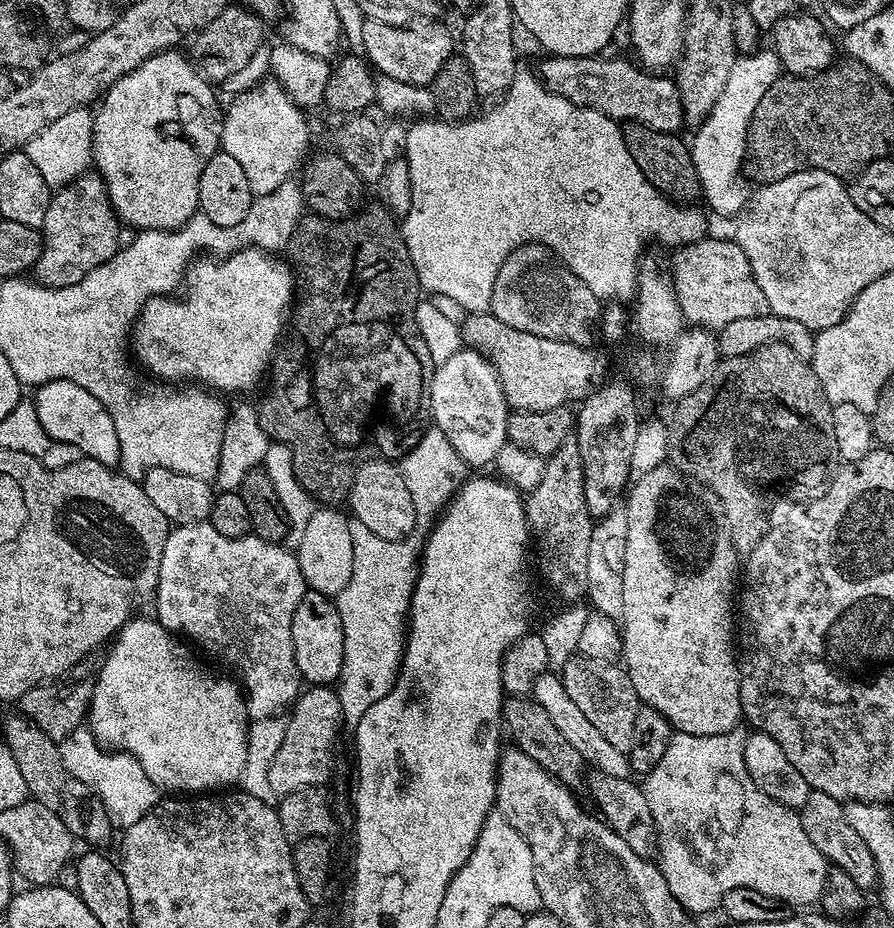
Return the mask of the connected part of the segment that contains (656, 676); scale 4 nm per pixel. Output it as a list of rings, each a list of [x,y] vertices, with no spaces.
[[[660,469],[651,471],[639,477],[640,481],[631,485],[626,496],[626,513],[629,522],[629,538],[626,545],[625,574],[623,575],[623,603],[620,616],[622,617],[622,635],[624,650],[622,664],[628,673],[630,682],[638,694],[641,705],[646,708],[658,710],[668,719],[676,732],[685,732],[695,736],[717,736],[733,731],[736,723],[741,723],[740,710],[740,665],[738,652],[732,649],[732,612],[734,616],[734,596],[732,591],[736,588],[738,575],[733,571],[732,552],[722,548],[722,522],[720,522],[720,506],[712,496],[699,493],[688,488],[673,472]]]

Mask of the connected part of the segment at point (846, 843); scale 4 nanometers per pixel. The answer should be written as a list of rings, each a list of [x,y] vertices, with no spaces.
[[[812,792],[804,807],[799,809],[799,814],[802,830],[806,830],[806,838],[814,842],[814,850],[822,853],[829,865],[846,870],[846,874],[850,874],[850,878],[854,878],[854,882],[858,882],[858,886],[862,889],[871,890],[877,887],[874,854],[870,846],[862,842],[862,834],[854,830],[849,813],[841,801],[830,798],[830,794]]]

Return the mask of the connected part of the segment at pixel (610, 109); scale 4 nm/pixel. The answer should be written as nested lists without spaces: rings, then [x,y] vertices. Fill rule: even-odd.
[[[603,55],[594,56],[553,56],[543,57],[538,75],[542,83],[554,94],[566,98],[579,108],[593,108],[602,114],[606,114],[611,120],[617,122],[631,122],[645,124],[654,130],[679,133],[680,127],[685,127],[684,107],[680,101],[680,91],[676,88],[675,79],[664,74],[651,74],[638,67],[631,59],[628,60],[603,60]]]

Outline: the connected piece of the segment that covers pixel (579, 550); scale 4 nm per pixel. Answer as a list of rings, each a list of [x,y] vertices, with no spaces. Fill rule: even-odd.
[[[575,439],[566,441],[553,456],[547,457],[541,481],[535,489],[527,493],[524,512],[528,515],[528,527],[534,537],[534,548],[536,544],[537,550],[540,551],[540,572],[544,575],[545,582],[552,587],[552,592],[558,599],[574,600],[570,602],[583,601],[588,590],[587,563],[594,518],[586,506],[584,462],[580,445]]]

